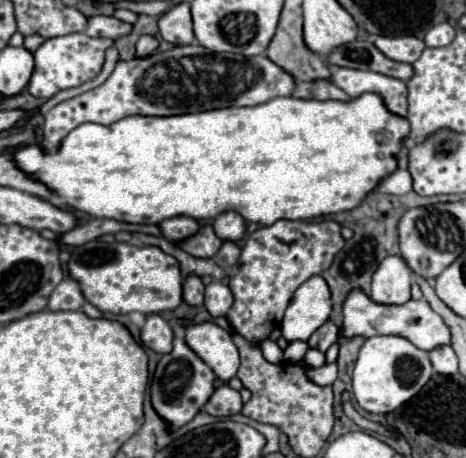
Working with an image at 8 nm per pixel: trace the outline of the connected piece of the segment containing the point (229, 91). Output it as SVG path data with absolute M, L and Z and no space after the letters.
M183 45L143 59L119 61L101 87L55 105L45 115L43 135L51 149L59 149L65 135L81 123L111 125L131 115L169 117L221 107L259 105L279 95L291 95L293 87L295 79L267 55L241 57L235 53L213 53L201 45Z

